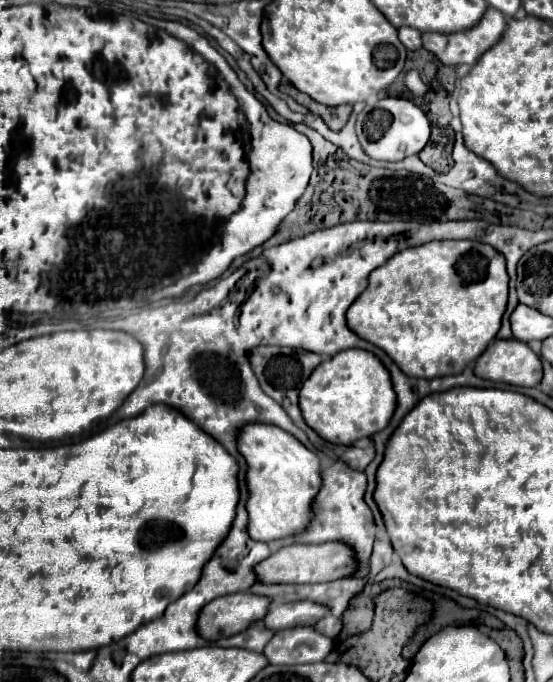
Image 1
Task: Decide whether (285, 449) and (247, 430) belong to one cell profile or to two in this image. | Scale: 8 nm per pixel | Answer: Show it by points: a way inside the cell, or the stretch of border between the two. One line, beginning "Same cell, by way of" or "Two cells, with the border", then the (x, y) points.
Same cell, by way of (268, 434)

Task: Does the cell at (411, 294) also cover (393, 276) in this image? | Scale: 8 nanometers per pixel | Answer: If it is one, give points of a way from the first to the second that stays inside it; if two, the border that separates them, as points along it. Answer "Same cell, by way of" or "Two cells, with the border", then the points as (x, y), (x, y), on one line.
Same cell, by way of (401, 285)

